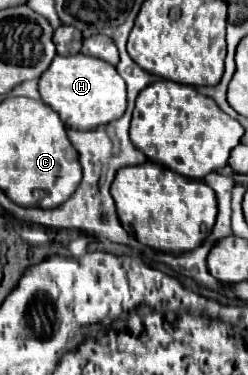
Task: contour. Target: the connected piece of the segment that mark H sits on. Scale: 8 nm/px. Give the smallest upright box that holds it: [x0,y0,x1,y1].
[39,56,127,130]

